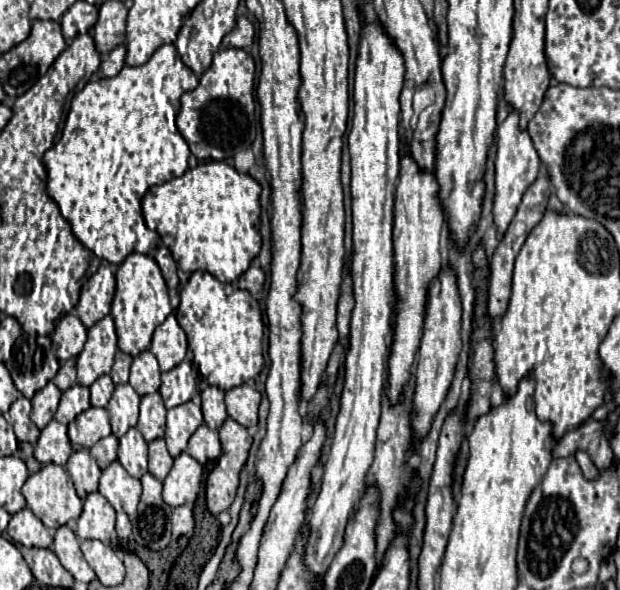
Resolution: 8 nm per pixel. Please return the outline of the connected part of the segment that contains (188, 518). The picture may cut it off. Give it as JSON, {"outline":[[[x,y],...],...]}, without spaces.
{"outline":[[[187,505],[175,507],[173,509],[173,535],[175,537],[187,535],[193,531],[193,527],[195,527],[195,521],[193,521],[191,507],[187,507]]]}

